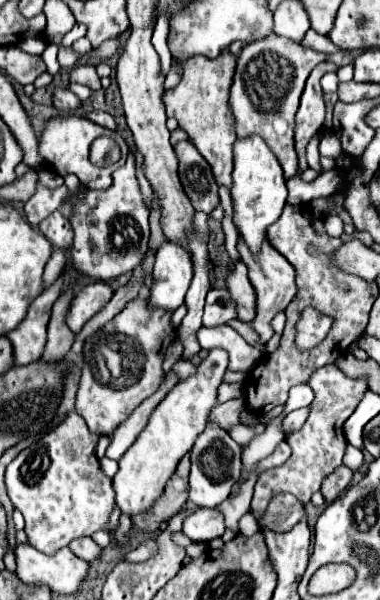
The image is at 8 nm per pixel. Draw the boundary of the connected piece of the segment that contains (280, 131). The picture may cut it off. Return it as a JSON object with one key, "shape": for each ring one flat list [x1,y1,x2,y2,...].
{"shape":[[268,35,244,47,238,55,236,75,230,91,230,111,234,117,234,131,238,137,260,135,266,139,272,153,278,157,284,177,290,179,298,173,298,153,294,147,296,107,300,107,300,91,310,71,326,59,324,53,302,47,296,41]]}

